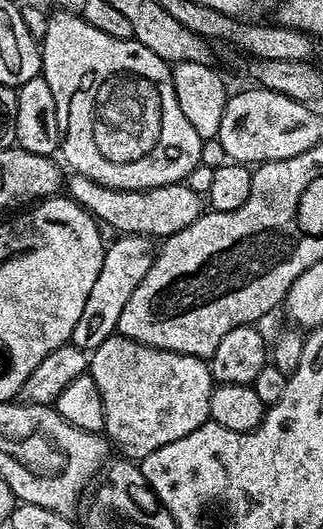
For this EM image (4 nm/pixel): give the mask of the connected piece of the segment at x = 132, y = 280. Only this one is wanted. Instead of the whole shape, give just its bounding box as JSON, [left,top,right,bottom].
[71,235,158,354]

